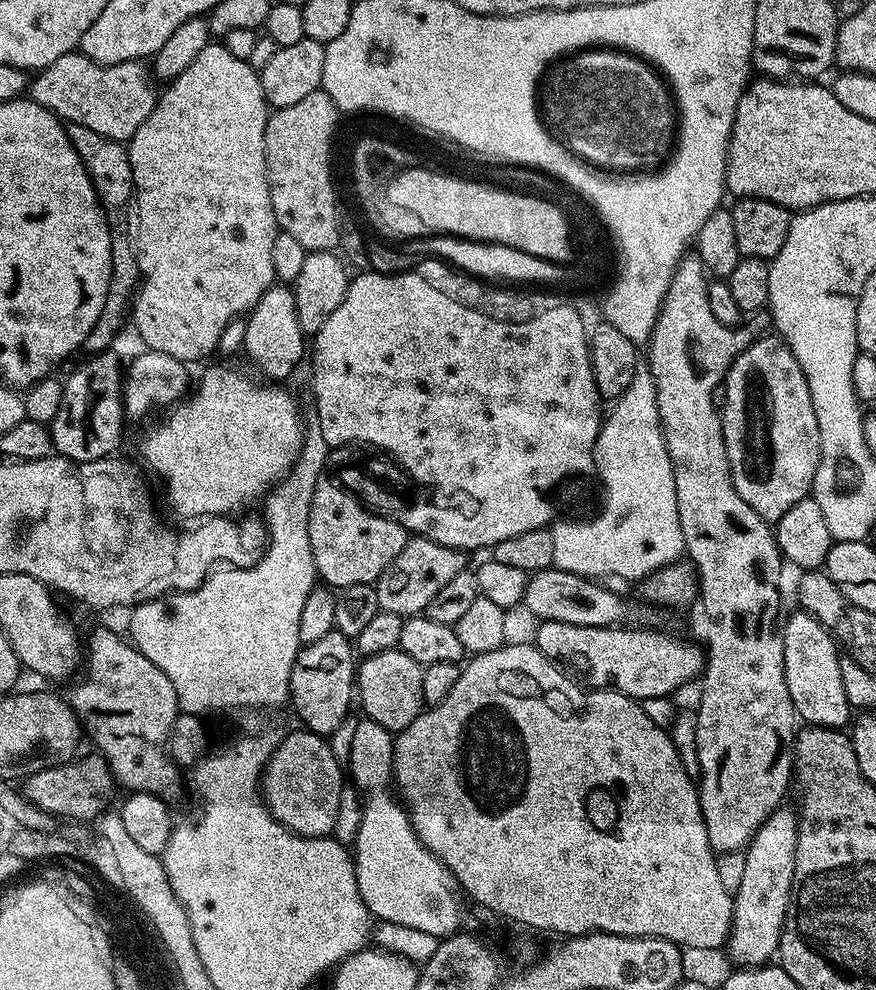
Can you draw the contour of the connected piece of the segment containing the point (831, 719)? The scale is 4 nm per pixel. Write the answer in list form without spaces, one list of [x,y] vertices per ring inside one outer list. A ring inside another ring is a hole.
[[[796,610],[789,620],[787,617],[783,621],[782,635],[786,686],[790,690],[790,698],[794,702],[797,717],[808,726],[843,729],[843,724],[849,723],[854,709],[848,703],[846,690],[842,687],[842,652],[841,649],[836,649],[836,644],[832,641],[833,633],[808,611]]]

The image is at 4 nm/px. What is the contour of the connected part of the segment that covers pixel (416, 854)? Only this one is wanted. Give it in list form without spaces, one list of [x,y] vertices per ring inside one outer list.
[[[373,720],[361,721],[356,724],[354,742],[350,742],[346,757],[351,783],[362,793],[363,800],[354,841],[358,894],[366,902],[369,917],[377,921],[410,926],[437,938],[453,935],[464,916],[465,897],[460,884],[452,871],[418,838],[412,817],[392,789],[393,733]]]

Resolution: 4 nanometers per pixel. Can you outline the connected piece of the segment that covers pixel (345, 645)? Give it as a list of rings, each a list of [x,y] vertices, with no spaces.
[[[335,630],[322,634],[318,642],[303,645],[296,655],[296,661],[290,674],[290,708],[300,715],[305,729],[328,738],[340,724],[345,723],[348,707],[354,704],[356,686],[357,657],[354,644],[347,636]]]

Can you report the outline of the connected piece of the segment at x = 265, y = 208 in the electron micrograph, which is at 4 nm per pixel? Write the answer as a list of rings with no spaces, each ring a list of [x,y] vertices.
[[[209,42],[204,47],[202,54],[198,54],[198,58],[194,58],[194,62],[190,62],[190,66],[186,66],[186,70],[182,70],[182,74],[178,74],[178,78],[171,81],[167,85],[168,88],[159,93],[154,110],[150,114],[150,118],[146,118],[146,122],[142,122],[142,126],[138,126],[138,130],[132,136],[131,140],[127,141],[126,147],[130,154],[130,170],[134,170],[134,223],[136,226],[136,261],[140,267],[140,274],[143,277],[142,283],[139,285],[138,291],[134,297],[134,303],[130,309],[131,323],[136,323],[136,332],[144,339],[143,347],[145,349],[161,352],[162,354],[170,354],[170,358],[178,358],[185,362],[193,362],[192,360],[200,360],[203,356],[208,356],[220,344],[220,339],[224,336],[224,331],[228,328],[228,323],[231,320],[236,320],[243,317],[245,314],[252,311],[256,307],[258,298],[262,298],[262,294],[266,294],[266,290],[271,288],[276,275],[274,274],[274,238],[278,231],[276,219],[274,218],[274,210],[272,209],[272,199],[270,198],[270,184],[268,183],[268,171],[266,170],[266,150],[264,149],[264,139],[266,138],[266,122],[270,115],[270,105],[264,99],[264,91],[260,85],[260,73],[253,68],[247,60],[239,60],[234,58],[234,54],[230,54],[230,50],[226,50],[223,43]]]

